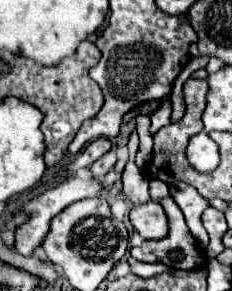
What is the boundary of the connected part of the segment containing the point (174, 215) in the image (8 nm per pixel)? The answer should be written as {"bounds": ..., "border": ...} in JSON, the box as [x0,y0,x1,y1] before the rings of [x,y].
{"bounds":[131,198,205,270],"border":[[[163,198],[159,202],[168,218],[169,232],[167,238],[147,240],[139,248],[131,248],[131,256],[143,262],[163,262],[175,264],[179,270],[193,270],[205,264],[203,250],[195,244],[189,231],[181,208],[173,198]]]}

